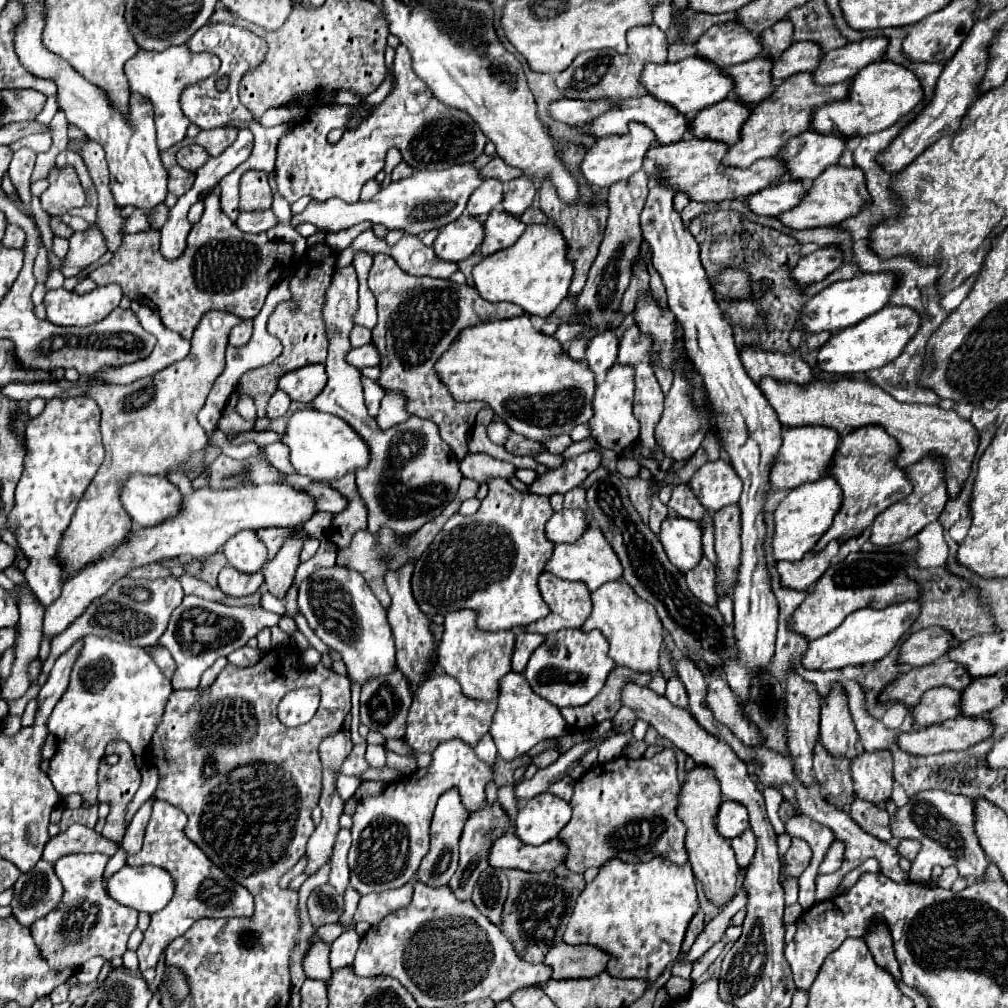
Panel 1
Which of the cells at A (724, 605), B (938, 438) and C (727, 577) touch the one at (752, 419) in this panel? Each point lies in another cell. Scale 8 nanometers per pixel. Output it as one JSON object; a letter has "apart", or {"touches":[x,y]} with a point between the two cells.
{"A":{"touches":[733,607]},"B":{"touches":[770,405]},"C":{"touches":[740,547]}}

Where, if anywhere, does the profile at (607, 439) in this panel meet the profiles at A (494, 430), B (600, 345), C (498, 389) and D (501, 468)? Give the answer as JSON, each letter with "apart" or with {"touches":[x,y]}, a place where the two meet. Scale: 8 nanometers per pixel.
{"A":"apart","B":{"touches":[608,369]},"C":{"touches":[592,402]},"D":"apart"}

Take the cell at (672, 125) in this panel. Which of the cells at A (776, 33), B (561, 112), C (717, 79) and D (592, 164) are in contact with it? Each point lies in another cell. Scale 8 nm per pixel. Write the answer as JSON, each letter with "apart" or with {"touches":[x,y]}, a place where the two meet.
{"A":"apart","B":{"touches":[598,116]},"C":{"touches":[669,103]},"D":{"touches":[627,130]}}

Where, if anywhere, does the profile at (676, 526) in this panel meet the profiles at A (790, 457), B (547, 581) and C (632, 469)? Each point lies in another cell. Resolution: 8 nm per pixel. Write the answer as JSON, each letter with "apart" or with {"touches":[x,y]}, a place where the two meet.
{"A":"apart","B":"apart","C":"apart"}

